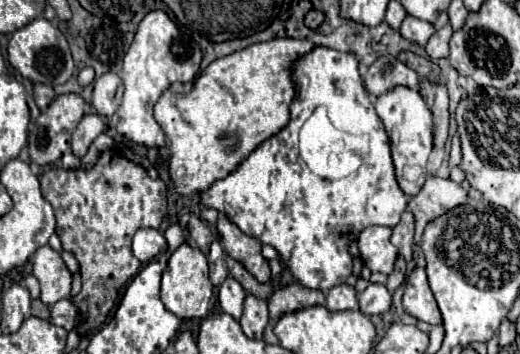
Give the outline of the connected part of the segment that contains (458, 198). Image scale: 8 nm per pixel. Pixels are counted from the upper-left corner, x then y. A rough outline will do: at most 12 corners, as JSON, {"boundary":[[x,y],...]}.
{"boundary":[[428,177],[408,209],[416,217],[416,243],[424,227],[466,203],[452,179]]}

